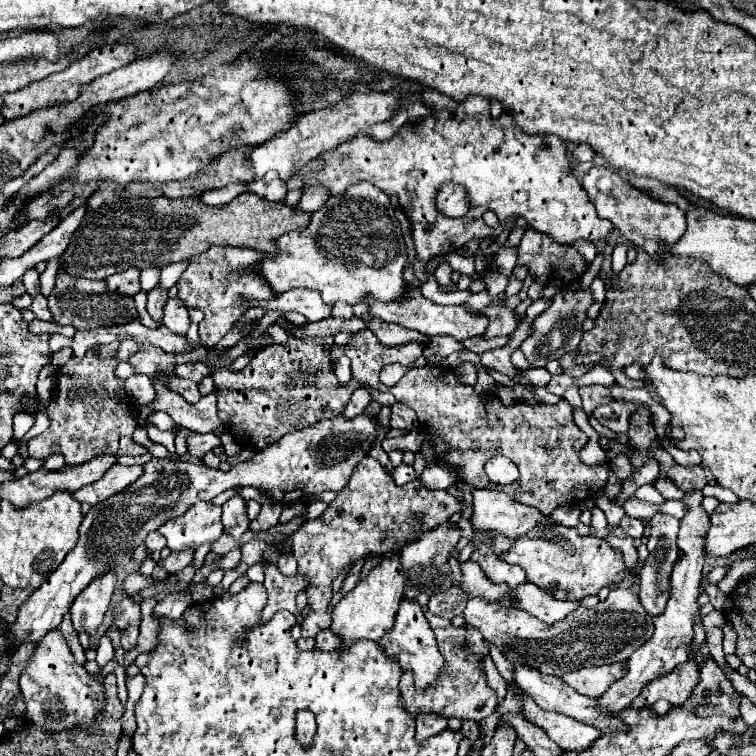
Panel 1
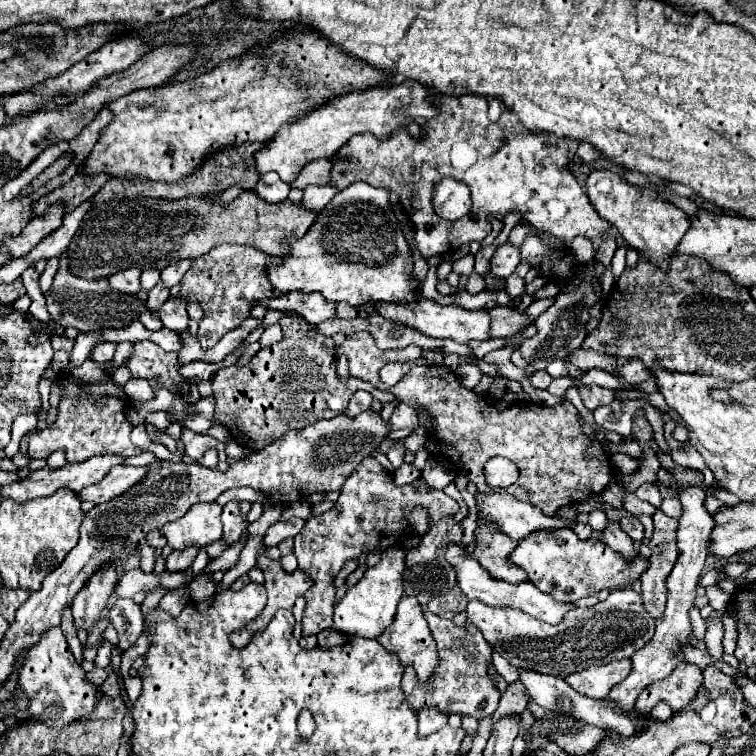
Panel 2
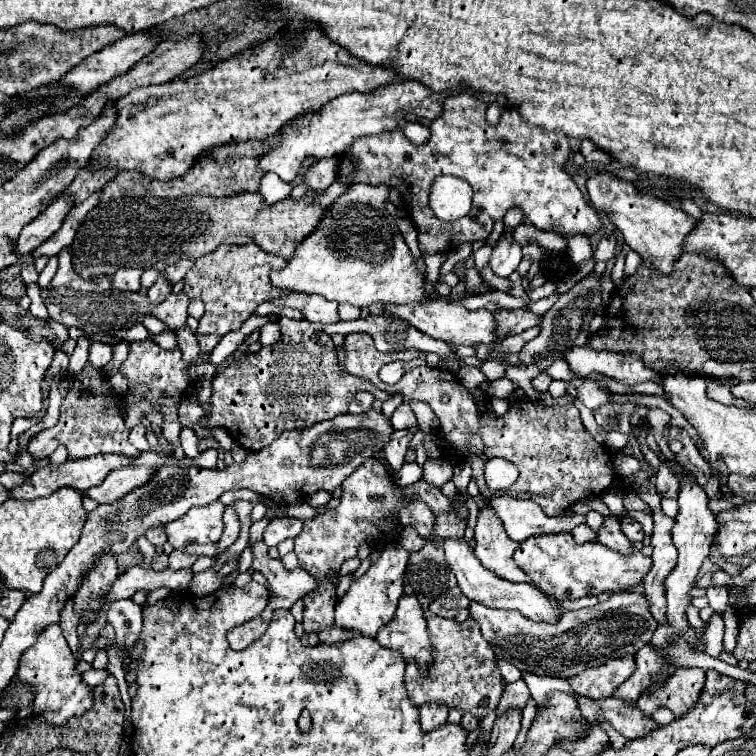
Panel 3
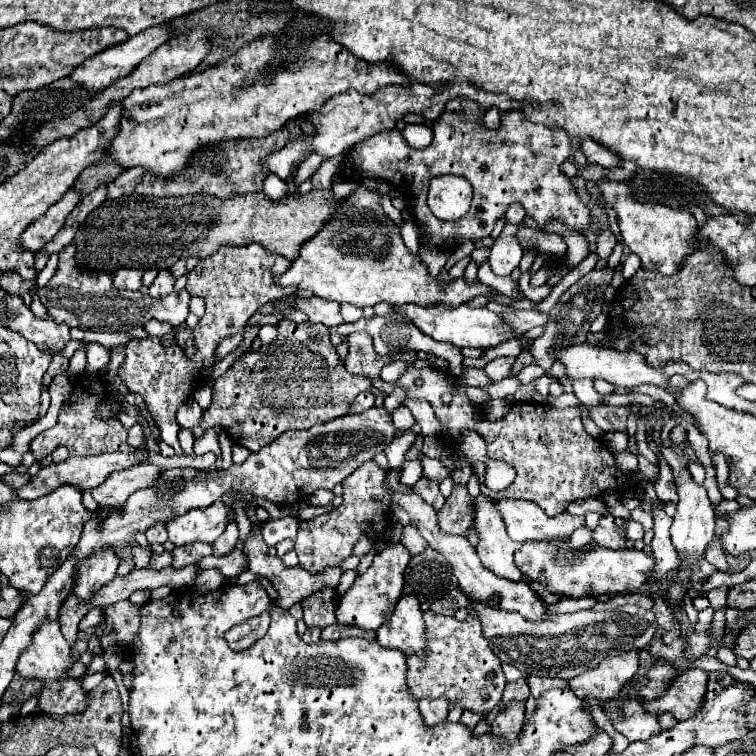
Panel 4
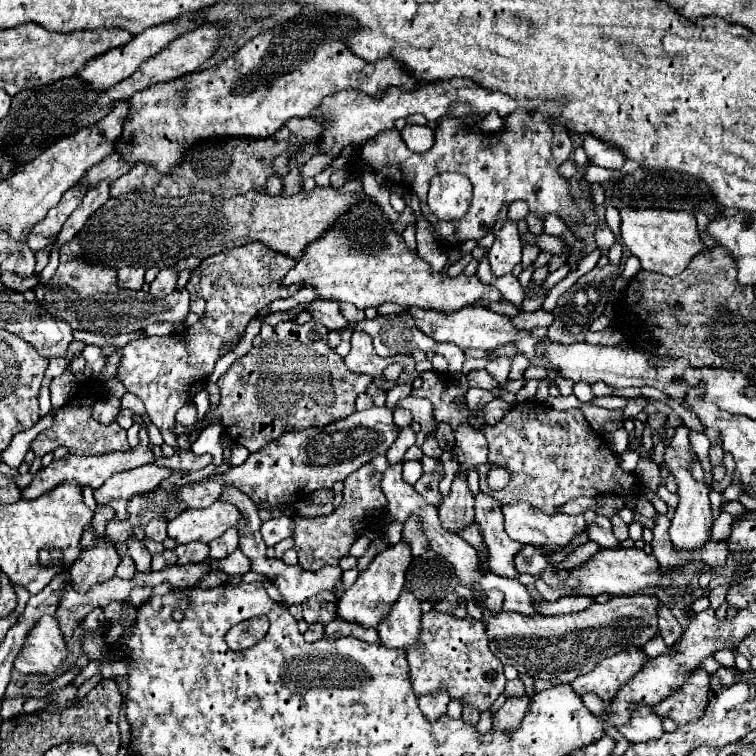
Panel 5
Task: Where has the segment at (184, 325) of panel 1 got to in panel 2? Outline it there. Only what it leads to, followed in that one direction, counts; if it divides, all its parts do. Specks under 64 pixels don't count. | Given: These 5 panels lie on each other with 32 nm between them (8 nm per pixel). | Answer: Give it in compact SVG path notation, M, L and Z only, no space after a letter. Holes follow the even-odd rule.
M172 296L168 298L162 308L160 308L160 320L168 330L174 330L182 334L188 330L188 312L186 312L186 300L182 296Z

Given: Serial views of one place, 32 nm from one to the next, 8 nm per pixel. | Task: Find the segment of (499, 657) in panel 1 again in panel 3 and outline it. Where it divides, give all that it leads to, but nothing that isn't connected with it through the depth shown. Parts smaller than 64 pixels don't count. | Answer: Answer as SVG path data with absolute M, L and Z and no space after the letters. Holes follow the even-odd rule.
M497 658L497 666L504 678L505 683L512 683L521 678L522 673L505 659Z

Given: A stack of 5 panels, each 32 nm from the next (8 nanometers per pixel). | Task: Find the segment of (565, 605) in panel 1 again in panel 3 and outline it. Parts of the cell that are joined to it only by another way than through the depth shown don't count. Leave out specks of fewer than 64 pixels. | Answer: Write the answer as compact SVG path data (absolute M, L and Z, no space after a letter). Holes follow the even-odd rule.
M444 540L444 554L446 554L446 562L450 564L450 568L456 574L460 590L470 600L478 600L482 604L488 604L490 608L520 610L524 616L528 616L532 620L542 620L542 622L550 622L550 624L556 624L556 620L560 620L564 610L558 606L556 600L552 600L550 596L546 596L544 592L540 592L532 584L514 584L514 582L508 582L508 580L494 576L492 572L488 572L480 564L480 560L474 556L468 542L464 542L464 540Z

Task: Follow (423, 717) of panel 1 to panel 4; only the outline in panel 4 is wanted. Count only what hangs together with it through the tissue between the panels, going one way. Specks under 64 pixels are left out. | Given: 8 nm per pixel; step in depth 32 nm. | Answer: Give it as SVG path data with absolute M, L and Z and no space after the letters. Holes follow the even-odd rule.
M446 698L420 700L420 714L422 714L426 726L434 726L438 722L444 722L444 718L448 716L448 700Z

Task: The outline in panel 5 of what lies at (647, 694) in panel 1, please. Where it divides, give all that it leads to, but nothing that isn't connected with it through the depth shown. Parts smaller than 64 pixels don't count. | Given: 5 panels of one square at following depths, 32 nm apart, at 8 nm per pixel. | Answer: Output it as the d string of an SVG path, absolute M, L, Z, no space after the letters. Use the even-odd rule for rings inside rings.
M700 668L700 672L692 672L692 676L688 676L688 684L684 684L680 692L672 692L668 700L654 704L652 712L656 712L658 716L670 716L676 724L694 722L702 716L708 704L708 692L710 674Z

